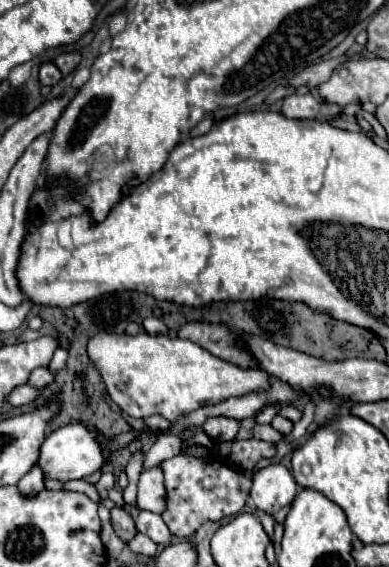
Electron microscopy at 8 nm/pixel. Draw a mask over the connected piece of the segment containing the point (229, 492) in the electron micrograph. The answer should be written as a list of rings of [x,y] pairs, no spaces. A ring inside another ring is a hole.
[[[173,456],[161,462],[165,474],[165,488],[167,488],[167,510],[161,514],[165,524],[175,536],[191,538],[197,528],[207,520],[221,520],[233,514],[239,514],[249,498],[251,478],[243,474],[239,468],[231,468],[227,464],[219,464],[215,460],[205,462],[193,456]]]

